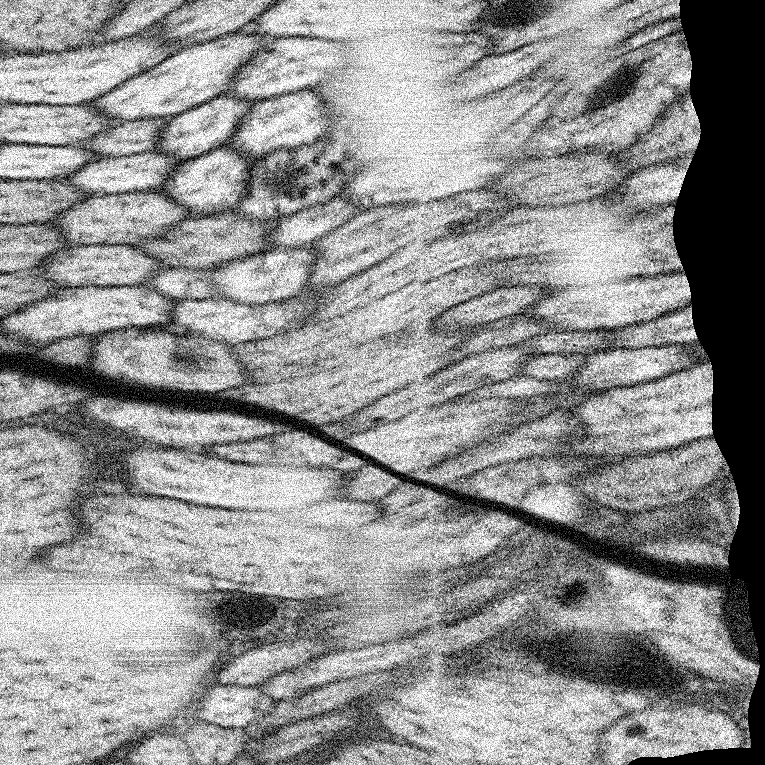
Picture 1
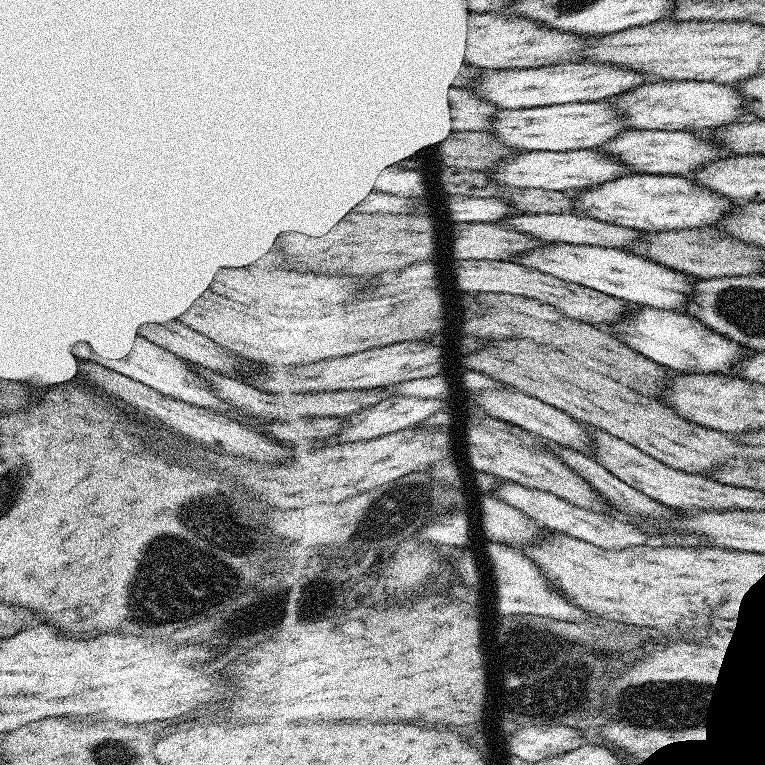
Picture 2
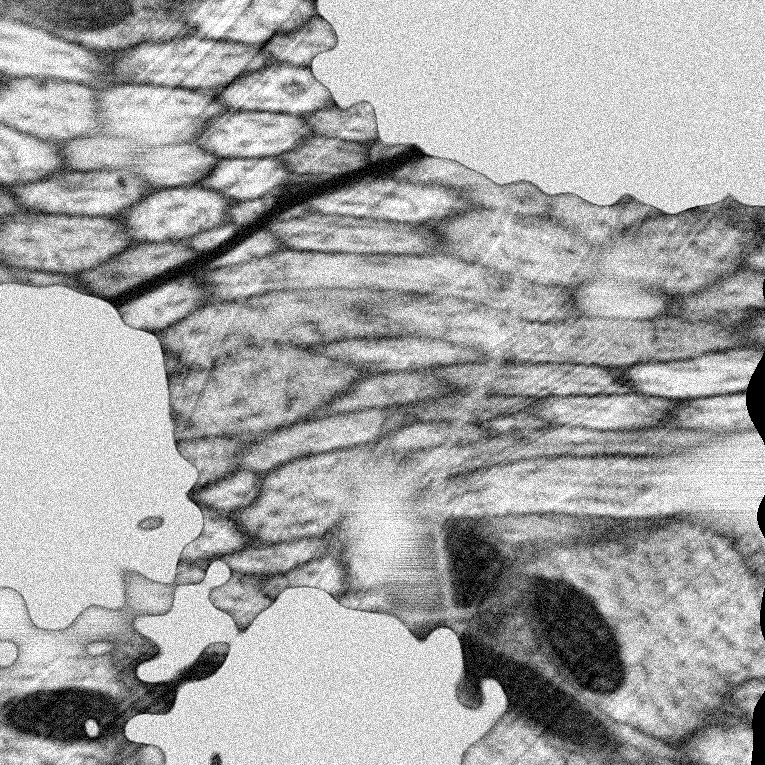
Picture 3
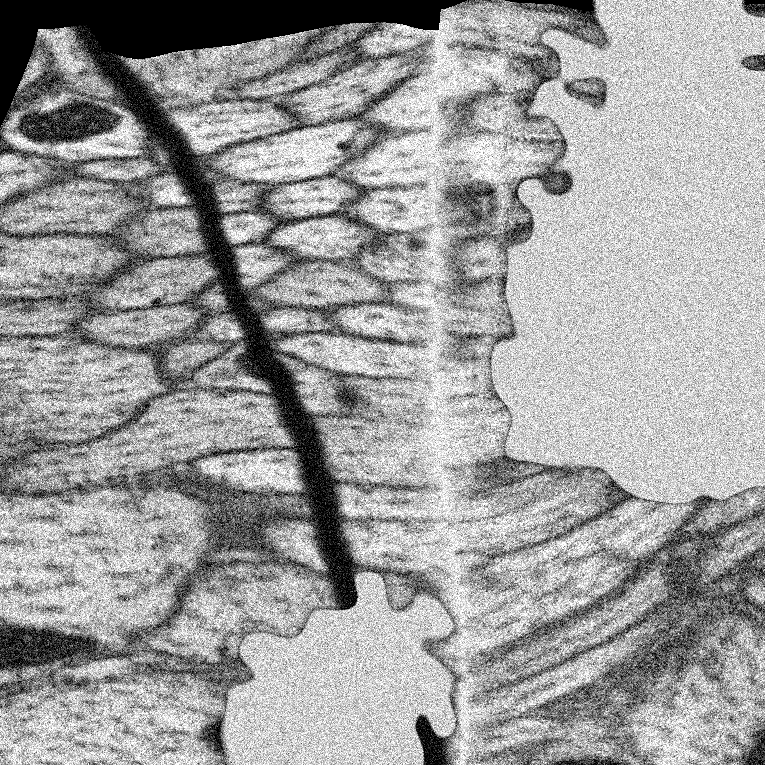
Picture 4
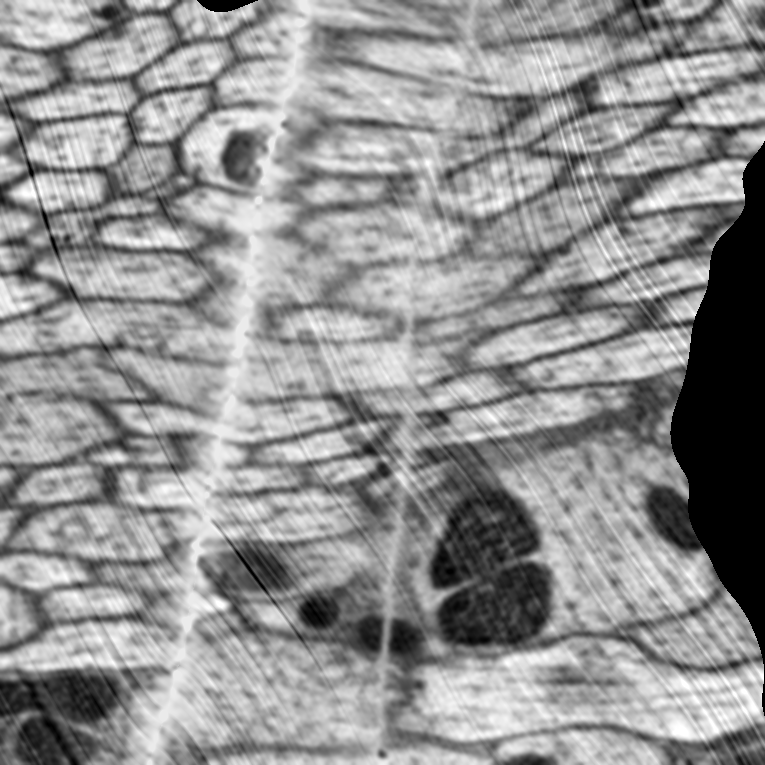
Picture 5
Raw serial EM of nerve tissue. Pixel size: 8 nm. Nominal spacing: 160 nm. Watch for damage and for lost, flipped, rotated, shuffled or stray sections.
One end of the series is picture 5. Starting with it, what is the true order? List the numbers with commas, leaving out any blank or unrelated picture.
5, 2, 3, 1, 4

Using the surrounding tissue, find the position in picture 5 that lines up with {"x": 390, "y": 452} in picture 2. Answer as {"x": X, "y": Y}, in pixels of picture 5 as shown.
{"x": 298, "y": 511}

